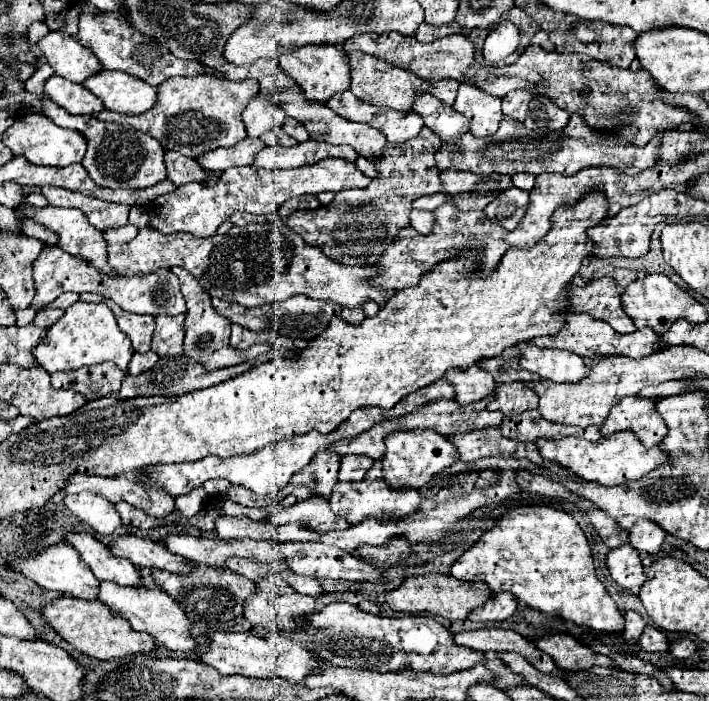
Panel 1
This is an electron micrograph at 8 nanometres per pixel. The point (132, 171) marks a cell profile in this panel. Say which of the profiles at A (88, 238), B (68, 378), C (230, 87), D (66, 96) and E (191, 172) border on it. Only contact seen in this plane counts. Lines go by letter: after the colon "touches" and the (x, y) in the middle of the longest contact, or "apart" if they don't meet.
A: apart
B: apart
C: touches (133, 128)
D: touches (59, 104)
E: touches (164, 164)

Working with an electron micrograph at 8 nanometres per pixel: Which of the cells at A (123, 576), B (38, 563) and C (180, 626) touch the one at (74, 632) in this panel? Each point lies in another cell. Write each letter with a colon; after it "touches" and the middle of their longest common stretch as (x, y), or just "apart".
A: apart
B: touches (79, 597)
C: touches (127, 622)

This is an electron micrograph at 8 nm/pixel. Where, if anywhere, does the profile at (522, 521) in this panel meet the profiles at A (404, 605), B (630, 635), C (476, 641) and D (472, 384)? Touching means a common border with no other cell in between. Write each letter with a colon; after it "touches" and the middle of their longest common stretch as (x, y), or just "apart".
A: touches (472, 582)
B: touches (624, 622)
C: apart
D: apart

